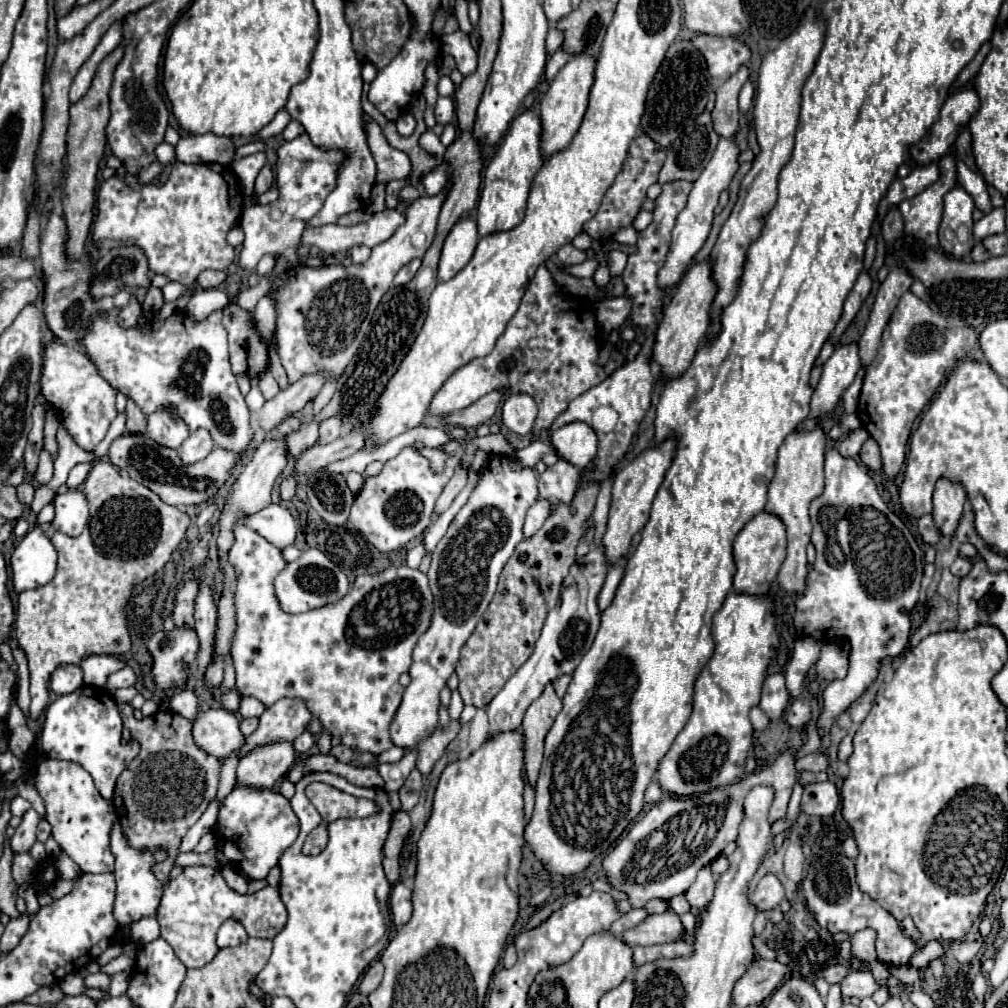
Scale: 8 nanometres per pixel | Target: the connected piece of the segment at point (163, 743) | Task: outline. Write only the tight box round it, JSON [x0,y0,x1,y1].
[113,704,221,882]

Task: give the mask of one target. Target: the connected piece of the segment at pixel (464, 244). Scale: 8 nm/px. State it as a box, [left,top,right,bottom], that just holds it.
[439,216,477,280]

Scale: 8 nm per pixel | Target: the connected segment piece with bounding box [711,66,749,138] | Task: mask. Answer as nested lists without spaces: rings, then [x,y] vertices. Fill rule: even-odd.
[[[741,66],[729,80],[717,86],[717,102],[711,112],[713,116],[713,126],[719,136],[733,136],[737,132],[737,122],[739,122],[739,108],[737,108],[737,96],[743,86],[743,82],[749,80],[749,70]]]

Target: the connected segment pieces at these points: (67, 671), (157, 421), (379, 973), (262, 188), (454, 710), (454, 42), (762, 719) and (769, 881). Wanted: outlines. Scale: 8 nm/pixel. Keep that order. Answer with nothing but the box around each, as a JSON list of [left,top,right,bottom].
[[49,664,83,696],[147,410,189,448],[358,960,383,996],[255,164,273,196],[449,690,463,720],[441,30,477,76],[749,706,769,730],[751,874,785,912]]

